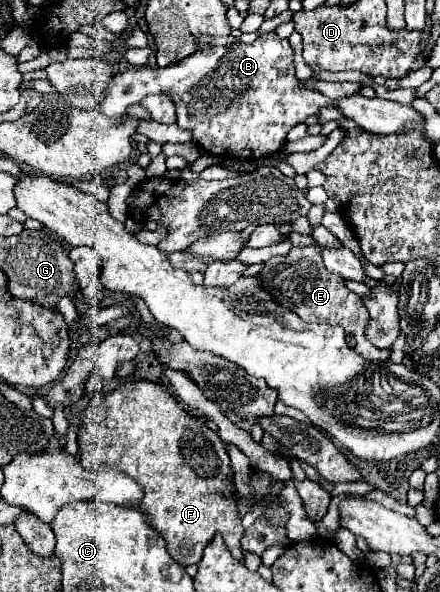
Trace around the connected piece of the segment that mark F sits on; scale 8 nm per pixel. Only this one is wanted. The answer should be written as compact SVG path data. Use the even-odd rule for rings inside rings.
M134 382L120 386L110 394L96 393L82 412L78 446L80 463L84 468L98 470L100 466L108 466L128 474L142 486L144 498L140 500L140 508L150 516L150 524L164 536L168 554L182 566L198 564L204 546L210 544L216 532L222 534L230 554L238 558L238 562L244 562L240 548L240 536L244 528L242 516L238 514L238 500L230 482L232 466L226 444L214 430L206 428L204 418L184 410L158 384Z

